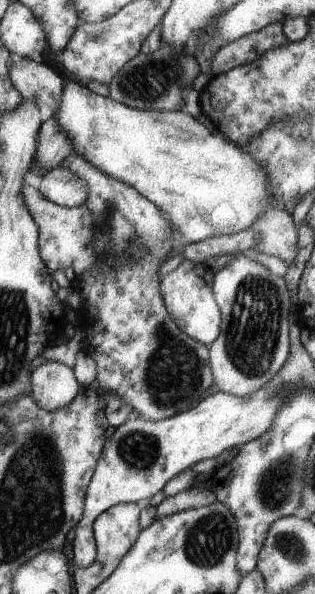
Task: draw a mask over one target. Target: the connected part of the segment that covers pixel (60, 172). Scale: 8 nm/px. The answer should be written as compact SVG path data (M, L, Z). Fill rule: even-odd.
M53 167L41 178L39 190L55 204L78 207L86 202L89 185L67 167Z

